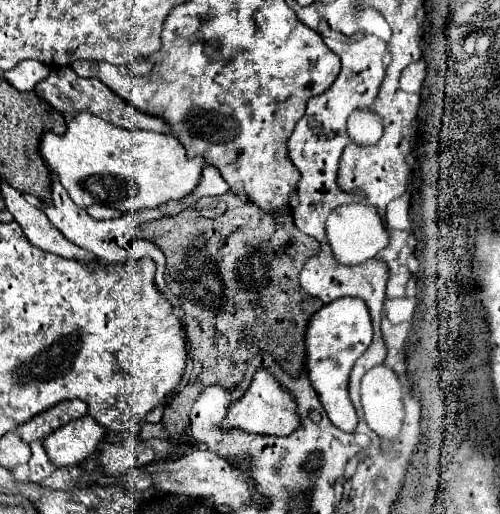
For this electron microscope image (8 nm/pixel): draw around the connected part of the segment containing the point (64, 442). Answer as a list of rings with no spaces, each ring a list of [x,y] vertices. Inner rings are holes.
[[[86,414],[80,420],[72,420],[64,428],[52,432],[52,436],[44,440],[44,446],[54,464],[74,466],[98,450],[104,434],[106,428],[100,428],[100,424]]]

